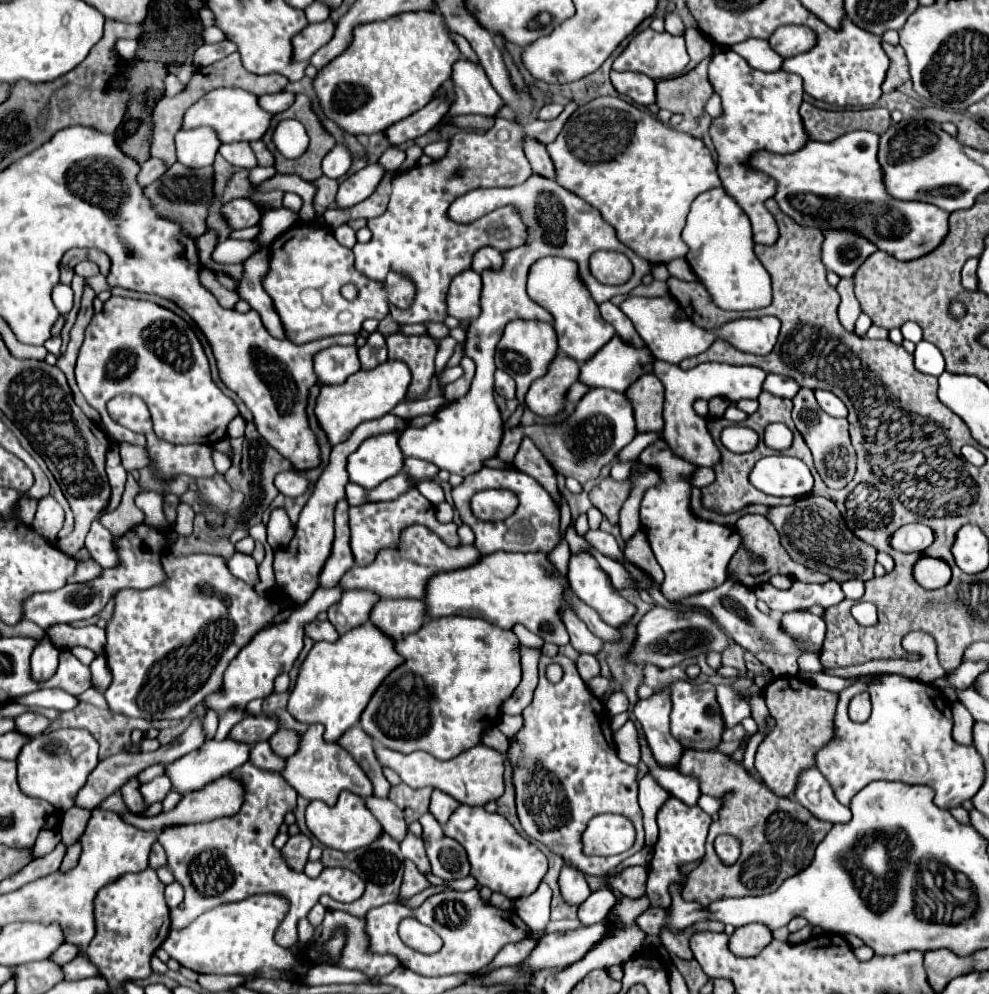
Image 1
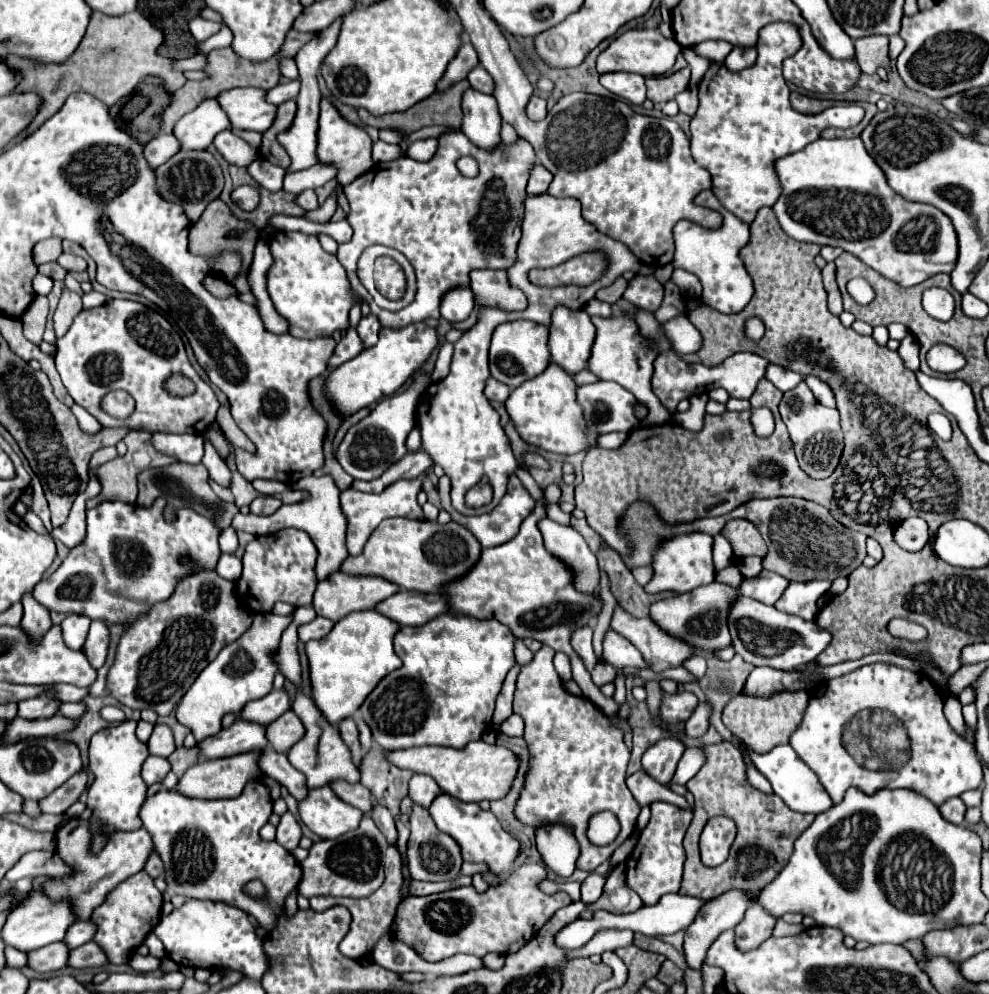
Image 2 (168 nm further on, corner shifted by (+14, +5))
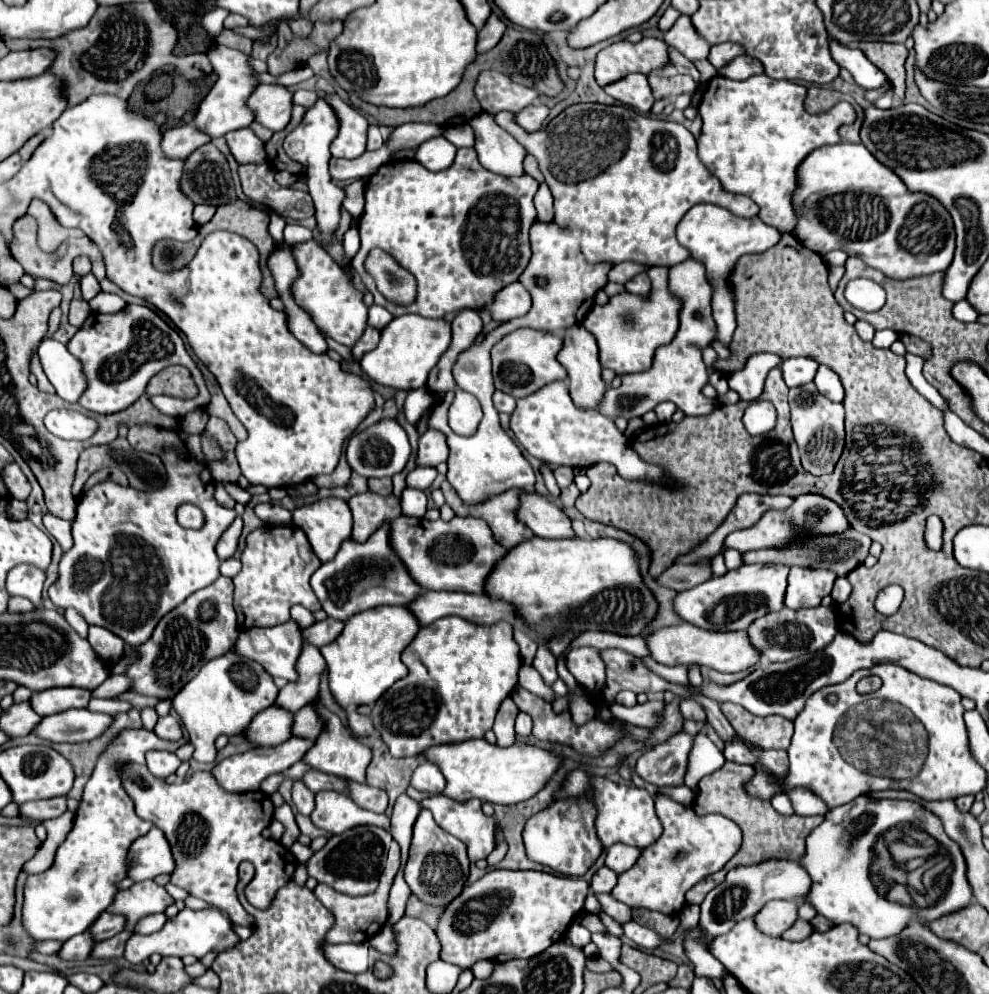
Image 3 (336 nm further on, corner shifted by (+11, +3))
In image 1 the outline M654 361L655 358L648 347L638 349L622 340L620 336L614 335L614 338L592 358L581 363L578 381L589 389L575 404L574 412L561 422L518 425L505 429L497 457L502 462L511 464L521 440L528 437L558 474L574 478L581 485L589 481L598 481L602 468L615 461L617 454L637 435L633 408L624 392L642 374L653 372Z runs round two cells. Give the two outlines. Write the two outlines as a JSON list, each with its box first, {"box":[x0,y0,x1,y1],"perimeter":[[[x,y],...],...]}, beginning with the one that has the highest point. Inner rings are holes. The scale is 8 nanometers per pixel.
[{"box":[578,335,655,393],"perimeter":[[[614,335],[614,338],[600,348],[592,358],[581,363],[578,381],[589,388],[603,388],[624,393],[642,374],[653,372],[654,361],[655,358],[648,347],[638,349],[622,340],[620,336]]]},{"box":[497,388,637,485],"perimeter":[[[589,388],[575,405],[574,412],[561,422],[518,425],[505,429],[497,457],[511,464],[521,440],[528,437],[558,474],[574,478],[581,485],[598,481],[602,468],[615,461],[617,454],[637,435],[633,408],[624,393],[603,388]]]}]

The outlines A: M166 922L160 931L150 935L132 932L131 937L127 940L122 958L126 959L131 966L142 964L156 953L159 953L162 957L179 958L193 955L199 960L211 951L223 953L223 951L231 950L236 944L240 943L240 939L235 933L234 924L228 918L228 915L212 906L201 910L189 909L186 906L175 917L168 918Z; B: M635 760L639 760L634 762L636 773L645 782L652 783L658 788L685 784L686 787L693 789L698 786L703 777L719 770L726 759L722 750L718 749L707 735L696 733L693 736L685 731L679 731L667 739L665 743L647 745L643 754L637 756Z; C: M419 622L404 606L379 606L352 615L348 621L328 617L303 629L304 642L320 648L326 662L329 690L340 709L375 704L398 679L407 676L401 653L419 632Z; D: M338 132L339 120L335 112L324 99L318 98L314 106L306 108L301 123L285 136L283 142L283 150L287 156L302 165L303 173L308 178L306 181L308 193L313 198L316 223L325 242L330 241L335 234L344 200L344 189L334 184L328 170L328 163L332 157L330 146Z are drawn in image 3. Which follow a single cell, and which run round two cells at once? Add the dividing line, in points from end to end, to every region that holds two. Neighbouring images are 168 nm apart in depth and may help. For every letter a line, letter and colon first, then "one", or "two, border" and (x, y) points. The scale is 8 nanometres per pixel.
A: one
B: two, border (694, 736), (692, 747), (687, 755), (686, 769), (683, 776), (684, 783)
C: two, border (345, 622), (344, 627), (333, 640), (319, 647)
D: one

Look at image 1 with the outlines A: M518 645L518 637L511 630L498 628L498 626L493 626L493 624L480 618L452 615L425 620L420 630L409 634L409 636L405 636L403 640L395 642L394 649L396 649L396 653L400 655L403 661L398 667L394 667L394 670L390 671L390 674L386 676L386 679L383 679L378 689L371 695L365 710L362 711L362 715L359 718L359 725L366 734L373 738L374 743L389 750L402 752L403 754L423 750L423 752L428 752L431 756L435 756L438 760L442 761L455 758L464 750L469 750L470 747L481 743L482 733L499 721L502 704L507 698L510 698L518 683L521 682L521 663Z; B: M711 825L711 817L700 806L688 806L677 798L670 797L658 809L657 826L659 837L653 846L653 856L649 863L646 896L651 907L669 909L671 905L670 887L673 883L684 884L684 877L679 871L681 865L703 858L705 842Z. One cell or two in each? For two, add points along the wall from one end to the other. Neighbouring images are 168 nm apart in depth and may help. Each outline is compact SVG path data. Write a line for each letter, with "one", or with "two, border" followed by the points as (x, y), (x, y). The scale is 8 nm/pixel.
A: one
B: one

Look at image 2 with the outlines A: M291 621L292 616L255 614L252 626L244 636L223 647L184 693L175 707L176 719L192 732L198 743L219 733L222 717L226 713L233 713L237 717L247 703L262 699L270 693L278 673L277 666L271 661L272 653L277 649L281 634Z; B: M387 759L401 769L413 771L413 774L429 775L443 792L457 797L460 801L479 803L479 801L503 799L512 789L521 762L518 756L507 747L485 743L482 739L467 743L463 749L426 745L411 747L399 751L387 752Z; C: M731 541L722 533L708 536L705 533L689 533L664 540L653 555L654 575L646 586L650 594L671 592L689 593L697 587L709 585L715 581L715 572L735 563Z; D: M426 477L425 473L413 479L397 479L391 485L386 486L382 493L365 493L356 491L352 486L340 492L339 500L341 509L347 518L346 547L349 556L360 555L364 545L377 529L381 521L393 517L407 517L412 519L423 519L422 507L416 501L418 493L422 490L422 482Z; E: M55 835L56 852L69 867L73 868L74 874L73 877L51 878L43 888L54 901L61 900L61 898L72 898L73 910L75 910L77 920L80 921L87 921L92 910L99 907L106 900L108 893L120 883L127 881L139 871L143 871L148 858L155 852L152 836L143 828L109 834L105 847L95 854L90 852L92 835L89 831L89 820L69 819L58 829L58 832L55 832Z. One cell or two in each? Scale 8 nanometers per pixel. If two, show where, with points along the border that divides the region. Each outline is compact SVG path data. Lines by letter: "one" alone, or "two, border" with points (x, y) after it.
A: one
B: one
C: two, border (713, 536), (712, 567), (715, 571)
D: one
E: one

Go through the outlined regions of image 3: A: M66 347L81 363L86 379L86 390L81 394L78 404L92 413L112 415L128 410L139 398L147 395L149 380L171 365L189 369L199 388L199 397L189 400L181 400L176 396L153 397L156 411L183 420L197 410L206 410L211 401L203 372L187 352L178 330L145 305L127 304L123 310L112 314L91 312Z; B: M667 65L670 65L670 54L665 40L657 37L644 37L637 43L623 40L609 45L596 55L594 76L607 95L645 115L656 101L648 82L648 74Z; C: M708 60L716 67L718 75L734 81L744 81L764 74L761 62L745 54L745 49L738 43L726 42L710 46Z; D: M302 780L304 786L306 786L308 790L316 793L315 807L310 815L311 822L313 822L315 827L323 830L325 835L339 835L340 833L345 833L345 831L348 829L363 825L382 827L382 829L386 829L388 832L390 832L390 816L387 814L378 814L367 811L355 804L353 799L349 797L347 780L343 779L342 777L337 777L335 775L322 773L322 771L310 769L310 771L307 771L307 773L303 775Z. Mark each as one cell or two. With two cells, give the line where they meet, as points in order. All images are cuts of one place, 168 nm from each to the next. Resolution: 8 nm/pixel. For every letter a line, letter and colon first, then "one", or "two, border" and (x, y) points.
A: one
B: two, border (647, 76), (641, 72), (632, 71), (612, 82), (608, 82), (602, 87)
C: two, border (744, 54), (738, 54), (729, 62), (716, 69)
D: two, border (316, 794), (320, 790), (325, 789), (337, 790), (347, 794)

